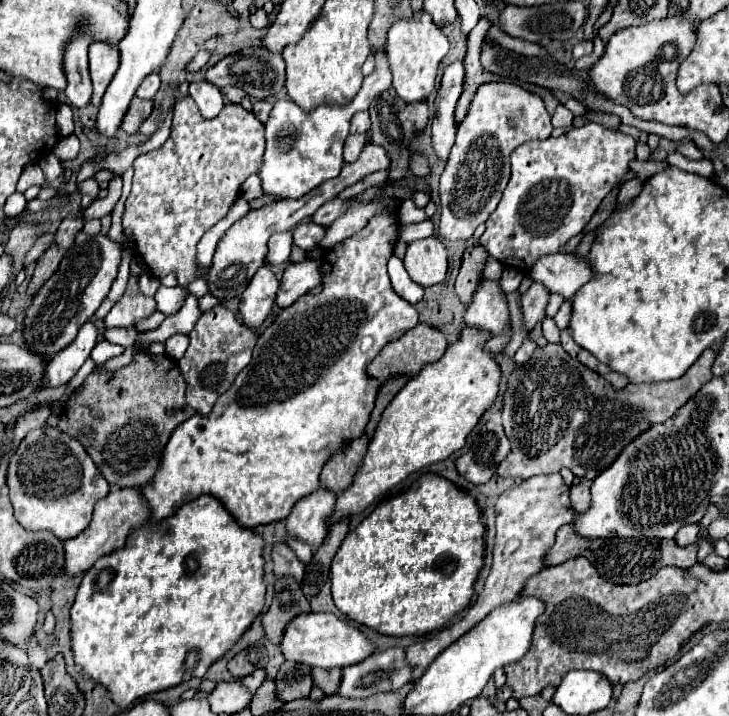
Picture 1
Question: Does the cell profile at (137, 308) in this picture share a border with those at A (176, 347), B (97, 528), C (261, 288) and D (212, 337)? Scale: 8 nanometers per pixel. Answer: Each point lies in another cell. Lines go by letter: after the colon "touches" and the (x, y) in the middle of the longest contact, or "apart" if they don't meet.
A: apart
B: apart
C: apart
D: apart

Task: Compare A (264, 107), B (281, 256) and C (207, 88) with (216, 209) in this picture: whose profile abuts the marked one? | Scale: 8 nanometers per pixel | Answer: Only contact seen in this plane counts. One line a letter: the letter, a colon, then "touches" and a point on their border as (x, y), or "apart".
A: touches (257, 118)
B: apart
C: touches (199, 109)

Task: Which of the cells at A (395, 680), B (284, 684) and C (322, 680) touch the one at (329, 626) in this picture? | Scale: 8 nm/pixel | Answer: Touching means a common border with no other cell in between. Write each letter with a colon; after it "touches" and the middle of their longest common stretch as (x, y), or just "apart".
A: touches (360, 660)
B: touches (299, 663)
C: touches (328, 668)

